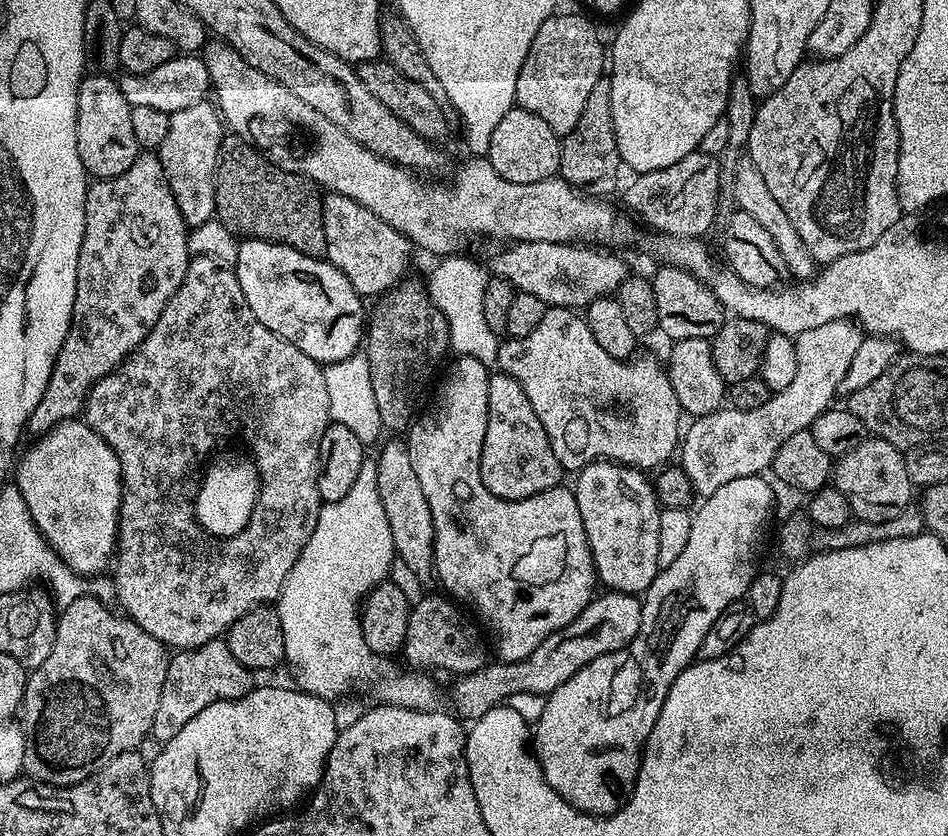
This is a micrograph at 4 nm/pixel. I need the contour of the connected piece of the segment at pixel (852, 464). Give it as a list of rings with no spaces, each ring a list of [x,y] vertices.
[[[865,438],[835,461],[834,487],[846,494],[846,502],[850,502],[853,517],[858,520],[886,522],[898,518],[913,503],[914,485],[906,474],[904,452],[879,438]]]

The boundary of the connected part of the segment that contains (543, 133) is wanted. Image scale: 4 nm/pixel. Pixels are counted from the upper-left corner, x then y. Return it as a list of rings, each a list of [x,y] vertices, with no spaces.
[[[514,106],[502,118],[502,122],[498,122],[498,126],[494,126],[494,134],[490,138],[490,150],[486,159],[494,166],[496,173],[502,178],[506,178],[506,182],[542,182],[543,180],[551,180],[560,171],[560,145],[561,137],[554,134],[554,130],[550,130],[550,126],[546,126],[546,122],[542,122],[542,118],[538,118],[538,114],[530,114],[530,110]]]

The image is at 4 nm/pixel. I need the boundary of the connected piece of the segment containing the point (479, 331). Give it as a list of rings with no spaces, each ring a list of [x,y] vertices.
[[[453,254],[435,261],[432,273],[426,279],[428,296],[436,303],[438,310],[448,323],[448,342],[456,356],[478,358],[478,362],[489,366],[495,365],[496,355],[501,341],[482,314],[482,298],[486,294],[486,282],[490,278],[487,267],[484,268],[465,254]]]

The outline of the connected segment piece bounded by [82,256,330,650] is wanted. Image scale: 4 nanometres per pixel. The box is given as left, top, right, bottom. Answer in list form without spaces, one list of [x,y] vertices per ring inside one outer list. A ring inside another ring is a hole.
[[[192,256],[189,259],[186,278],[182,278],[182,286],[176,291],[174,298],[166,302],[166,310],[162,310],[158,322],[154,322],[154,330],[150,330],[150,334],[142,343],[109,376],[104,376],[93,386],[88,392],[88,399],[84,402],[82,416],[87,424],[116,451],[120,463],[122,496],[120,524],[116,530],[118,539],[114,557],[114,572],[116,568],[114,587],[116,600],[121,604],[119,607],[123,615],[138,626],[142,626],[146,634],[158,638],[158,642],[162,642],[169,649],[183,650],[197,648],[206,642],[223,637],[228,627],[238,622],[238,618],[245,616],[250,609],[279,601],[282,586],[290,570],[294,570],[294,562],[298,562],[306,542],[310,542],[310,534],[314,534],[314,530],[322,522],[318,474],[322,434],[330,423],[330,397],[326,391],[326,378],[322,365],[314,358],[302,354],[298,346],[266,330],[266,326],[262,326],[262,322],[254,318],[246,302],[246,294],[242,294],[242,286],[238,286],[238,278],[229,265],[219,264],[209,256]],[[227,436],[237,436],[249,448],[247,451],[250,453],[250,459],[256,465],[256,473],[260,475],[260,489],[254,510],[250,514],[250,522],[246,522],[243,530],[233,536],[210,539],[204,527],[196,521],[196,491],[200,488],[204,455],[219,440],[224,440]]]

